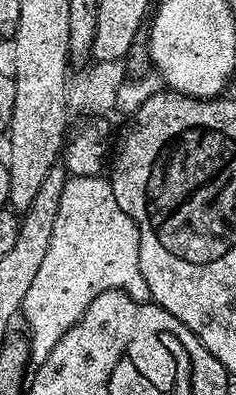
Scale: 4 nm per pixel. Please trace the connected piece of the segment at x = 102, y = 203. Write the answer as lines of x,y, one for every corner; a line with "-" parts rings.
68,176
65,191
61,191
61,203
57,207
53,235
49,235
49,251
45,251
41,268
33,278
29,291
25,291
23,300
21,317
22,320
27,320
27,329
31,332
30,352
34,354
39,349
49,352
62,339
65,331
69,331
79,322
78,312
63,313
63,301
69,308
78,310
110,289
122,289
135,301
147,301
151,296
139,266
139,229
135,226
134,219
121,211
117,195
113,195
113,187
106,176

